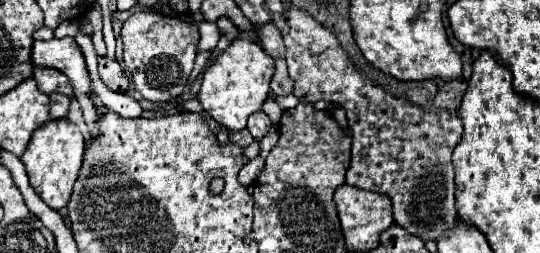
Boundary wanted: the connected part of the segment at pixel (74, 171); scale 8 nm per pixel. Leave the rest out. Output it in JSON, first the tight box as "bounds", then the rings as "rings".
{"bounds":[20,119,86,211],"rings":[[[52,119],[34,131],[24,155],[20,157],[24,167],[26,167],[26,173],[30,177],[32,189],[54,211],[60,211],[62,207],[66,207],[66,203],[72,195],[76,177],[78,177],[80,167],[82,167],[84,149],[86,149],[84,137],[74,123],[70,123],[68,119],[60,119],[60,121]]]}

